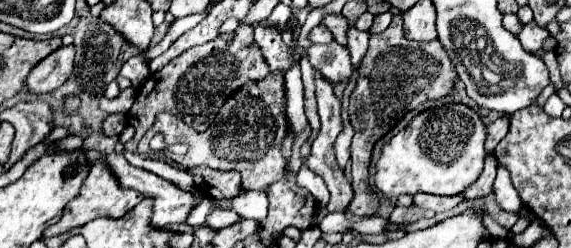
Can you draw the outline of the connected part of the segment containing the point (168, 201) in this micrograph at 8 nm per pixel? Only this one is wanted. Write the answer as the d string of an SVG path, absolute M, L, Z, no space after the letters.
M112 152L112 156L102 156L102 160L110 166L110 170L118 176L118 182L124 186L124 188L134 188L138 192L142 192L144 196L152 196L156 200L154 204L154 214L152 214L152 226L166 226L166 224L182 224L186 222L186 218L190 216L192 208L194 208L194 202L196 202L196 196L178 188L176 184L148 172L148 170L142 170L142 168L136 168L132 166L122 154L116 154Z

